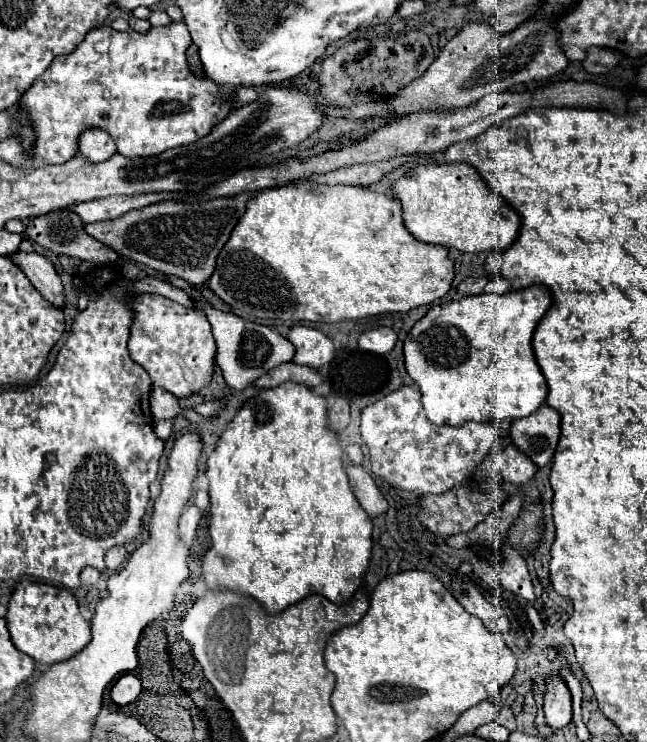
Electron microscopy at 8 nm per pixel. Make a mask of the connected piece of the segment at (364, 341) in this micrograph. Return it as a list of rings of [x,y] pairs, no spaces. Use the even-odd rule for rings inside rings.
[[[377,327],[359,335],[359,349],[375,355],[387,355],[393,351],[397,341],[397,333],[389,327]]]

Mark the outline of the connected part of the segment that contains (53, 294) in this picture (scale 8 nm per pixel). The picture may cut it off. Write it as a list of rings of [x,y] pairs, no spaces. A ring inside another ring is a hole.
[[[15,251],[9,257],[27,275],[27,279],[33,283],[33,287],[43,293],[43,297],[47,301],[51,301],[53,305],[63,309],[63,299],[65,299],[63,285],[61,285],[61,279],[59,279],[53,263],[47,257],[35,253],[35,251],[31,251],[31,253]]]

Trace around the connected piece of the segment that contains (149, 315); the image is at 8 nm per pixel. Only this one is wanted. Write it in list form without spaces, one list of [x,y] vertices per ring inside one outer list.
[[[157,293],[133,295],[127,305],[133,311],[129,329],[129,355],[151,377],[155,387],[163,387],[177,399],[201,391],[213,375],[215,339],[207,315],[197,307],[183,307]]]

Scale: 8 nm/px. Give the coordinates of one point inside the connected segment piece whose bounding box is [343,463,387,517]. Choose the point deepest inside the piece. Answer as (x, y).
(364, 487)

